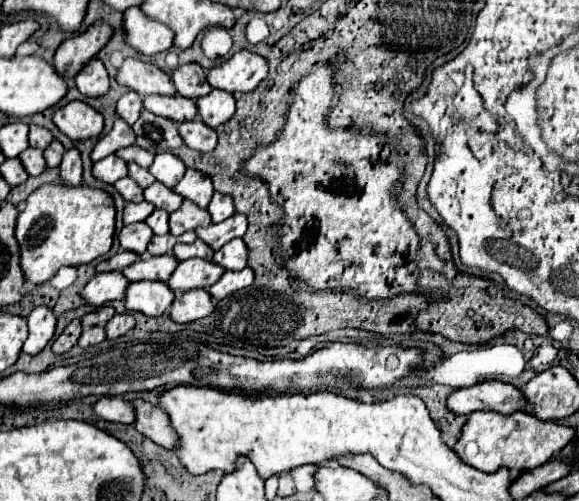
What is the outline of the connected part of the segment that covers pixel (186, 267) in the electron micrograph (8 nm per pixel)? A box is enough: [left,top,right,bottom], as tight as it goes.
[167,259,225,293]

